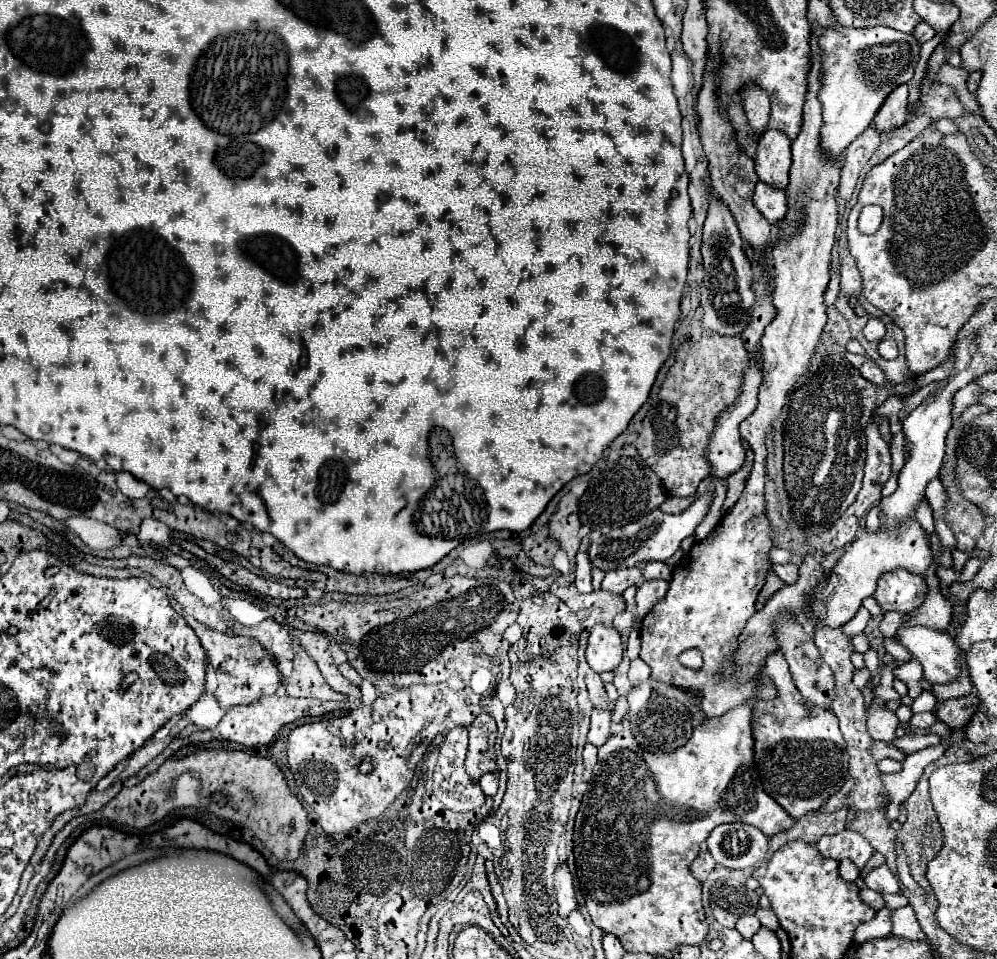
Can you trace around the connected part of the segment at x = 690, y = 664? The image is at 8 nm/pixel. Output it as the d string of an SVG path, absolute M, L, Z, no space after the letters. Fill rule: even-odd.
M696 648L688 649L679 655L680 663L693 670L698 671L703 665L701 652Z

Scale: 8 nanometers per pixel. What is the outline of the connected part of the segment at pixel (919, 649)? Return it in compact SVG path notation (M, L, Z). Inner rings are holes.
M923 625L899 629L893 637L913 659L923 665L925 679L933 685L945 685L959 677L959 649L953 649L953 637Z

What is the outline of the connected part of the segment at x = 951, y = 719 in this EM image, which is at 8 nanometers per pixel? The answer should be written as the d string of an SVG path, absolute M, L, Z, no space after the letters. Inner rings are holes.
M965 695L957 699L947 699L937 709L937 719L941 719L949 729L957 729L969 723L969 719L977 713L981 701L977 695Z

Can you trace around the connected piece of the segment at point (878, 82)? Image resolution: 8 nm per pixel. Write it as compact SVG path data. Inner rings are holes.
M839 23L821 29L819 35L821 49L821 89L819 101L823 105L823 125L821 125L821 153L831 159L843 157L843 151L869 127L879 107L885 103L885 97L897 87L907 83L919 61L919 43L911 33L901 33L889 27L865 27L865 29L849 29Z

